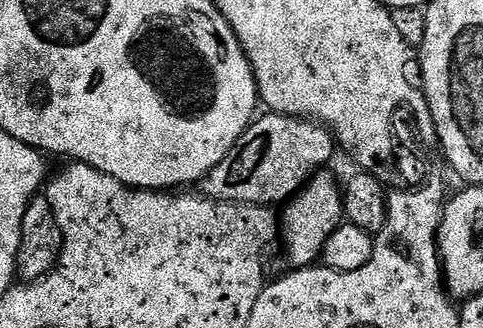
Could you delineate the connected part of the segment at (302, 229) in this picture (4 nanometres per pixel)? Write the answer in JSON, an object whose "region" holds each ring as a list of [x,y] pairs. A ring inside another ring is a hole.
{"region":[[[321,172],[315,174],[308,182],[307,186],[291,199],[283,207],[282,210],[282,250],[288,253],[288,258],[292,261],[291,265],[296,268],[303,268],[321,261],[324,253],[324,245],[326,240],[330,240],[330,236],[345,221],[344,216],[344,193],[341,183],[336,183],[336,178],[329,172]]]}

